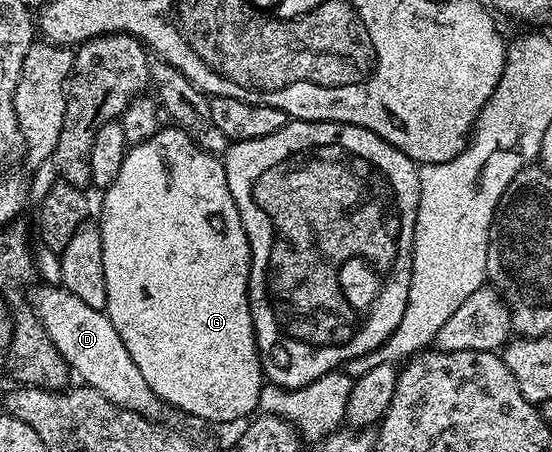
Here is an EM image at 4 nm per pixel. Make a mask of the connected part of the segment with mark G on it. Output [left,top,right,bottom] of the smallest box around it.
[100,124,264,422]

